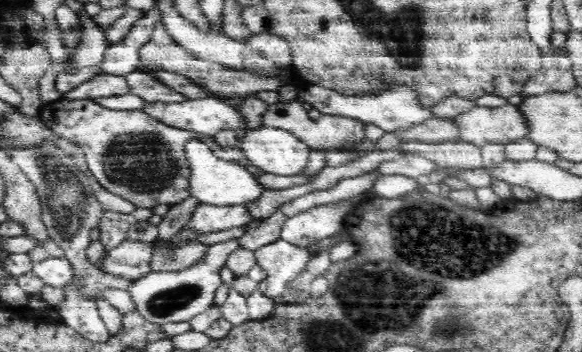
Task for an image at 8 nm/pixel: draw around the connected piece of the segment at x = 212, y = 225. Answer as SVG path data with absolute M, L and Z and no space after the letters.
M201 203L184 229L191 229L197 233L208 233L253 224L249 205L235 204L223 207Z

